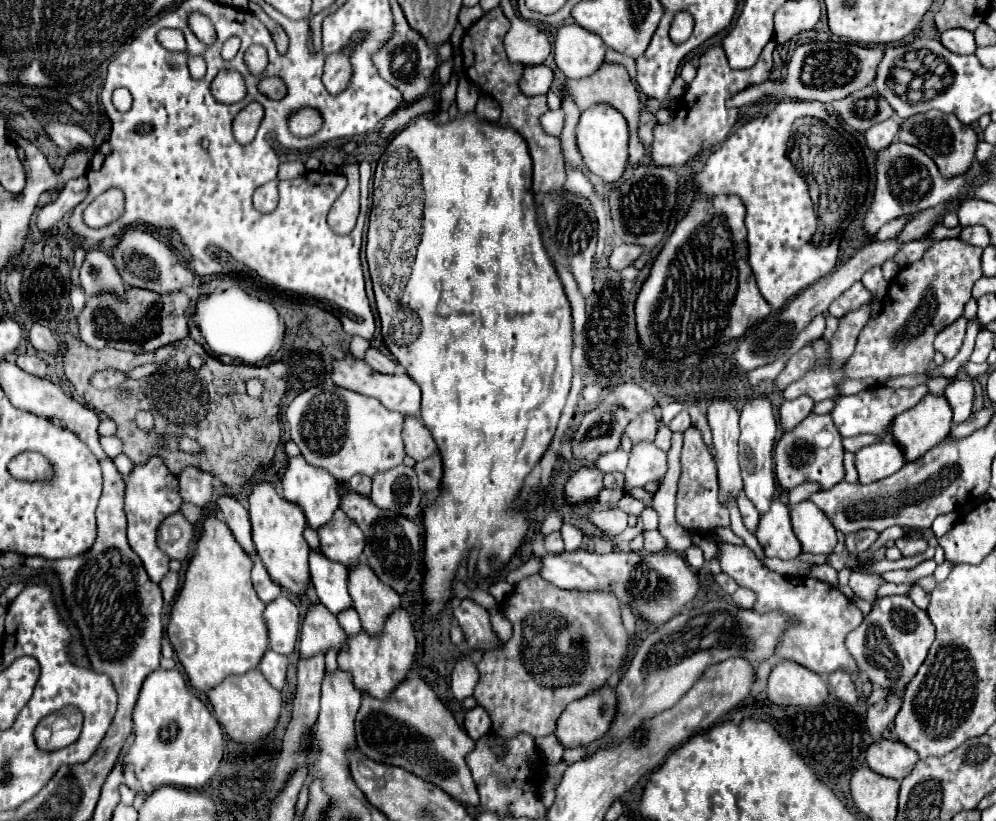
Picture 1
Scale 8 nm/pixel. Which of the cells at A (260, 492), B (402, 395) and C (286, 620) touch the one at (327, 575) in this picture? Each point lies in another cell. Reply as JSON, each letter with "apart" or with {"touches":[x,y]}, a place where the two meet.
{"A":{"touches":[308,566]},"B":"apart","C":"apart"}

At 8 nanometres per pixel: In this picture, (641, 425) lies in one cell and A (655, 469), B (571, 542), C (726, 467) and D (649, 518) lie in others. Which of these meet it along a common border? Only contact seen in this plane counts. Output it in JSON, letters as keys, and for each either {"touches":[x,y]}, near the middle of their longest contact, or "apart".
{"A":{"touches":[643,441]},"B":"apart","C":"apart","D":"apart"}

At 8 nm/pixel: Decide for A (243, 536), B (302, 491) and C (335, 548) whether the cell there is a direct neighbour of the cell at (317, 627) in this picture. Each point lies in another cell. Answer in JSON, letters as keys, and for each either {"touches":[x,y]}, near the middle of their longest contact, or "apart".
{"A":"apart","B":"apart","C":"apart"}

